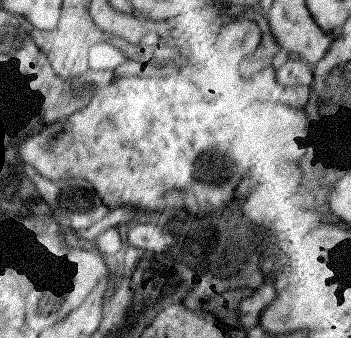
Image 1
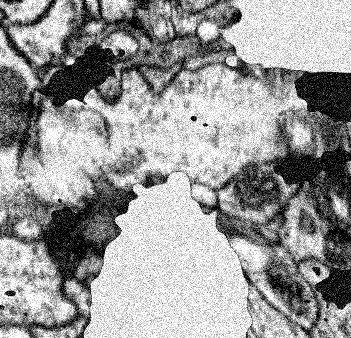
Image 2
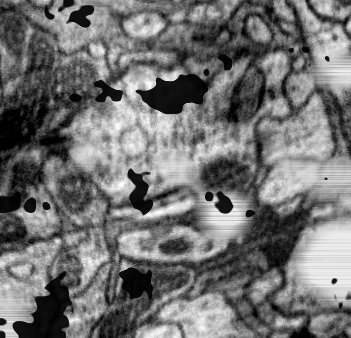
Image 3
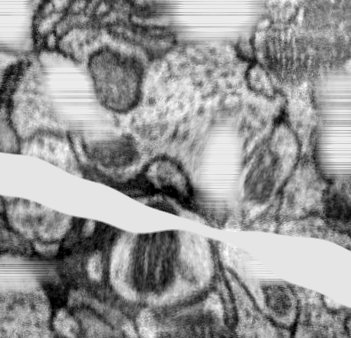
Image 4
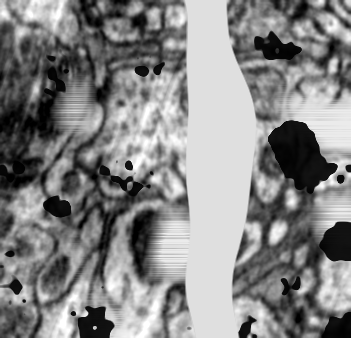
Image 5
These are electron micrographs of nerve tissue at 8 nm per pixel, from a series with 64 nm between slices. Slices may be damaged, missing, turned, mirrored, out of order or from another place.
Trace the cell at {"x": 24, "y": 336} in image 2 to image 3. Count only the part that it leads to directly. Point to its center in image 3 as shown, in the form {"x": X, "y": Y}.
{"x": 324, "y": 328}

